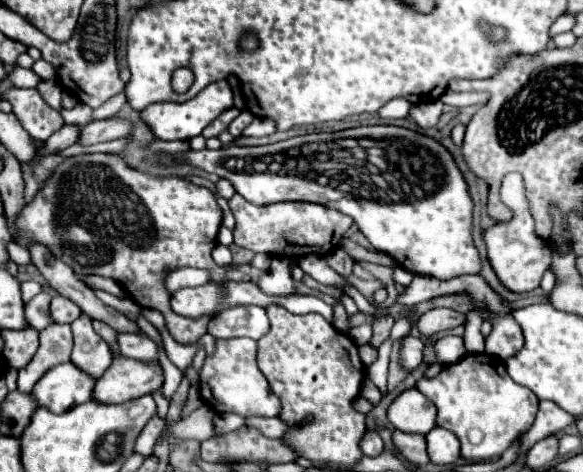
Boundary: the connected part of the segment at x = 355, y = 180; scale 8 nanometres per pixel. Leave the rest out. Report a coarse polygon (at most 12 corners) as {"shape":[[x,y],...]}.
{"shape":[[395,125],[179,155],[337,209],[413,275],[481,271],[453,155]]}

